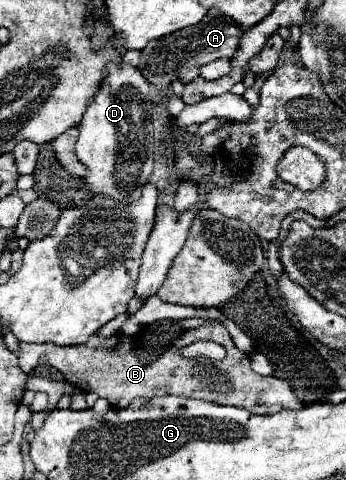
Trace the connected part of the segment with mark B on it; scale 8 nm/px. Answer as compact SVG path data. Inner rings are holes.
M155 321L151 323L153 339L149 347L139 353L135 337L117 333L111 337L91 335L91 341L75 347L55 347L53 343L19 343L19 367L23 373L31 373L31 369L45 357L51 367L59 369L69 383L79 387L81 391L97 393L107 399L113 409L125 409L133 399L151 399L157 395L185 395L214 403L241 407L251 413L269 415L281 409L303 409L303 401L299 401L289 383L279 377L263 377L255 373L249 365L249 357L241 353L233 341L229 339L229 331L221 323L201 325L197 329L187 329L183 333L181 321ZM183 339L183 347L175 347ZM195 341L215 341L225 347L225 369L207 369L211 361L199 363L197 359L183 359L181 349ZM205 365L205 369L201 367Z

